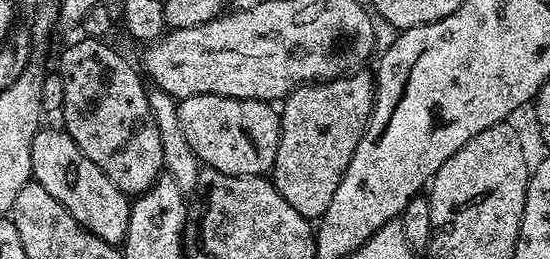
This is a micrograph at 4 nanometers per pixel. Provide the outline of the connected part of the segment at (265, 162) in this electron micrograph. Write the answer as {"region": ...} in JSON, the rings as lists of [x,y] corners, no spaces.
{"region":[[[196,94],[178,101],[178,117],[188,146],[205,167],[233,176],[266,176],[273,169],[282,129],[279,109],[273,103]]]}

